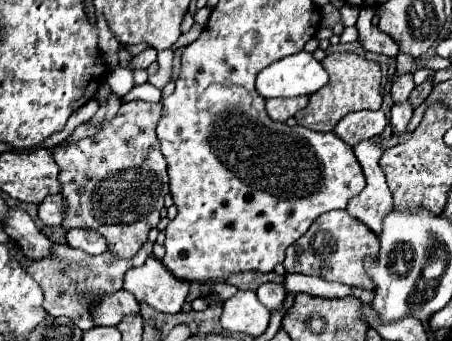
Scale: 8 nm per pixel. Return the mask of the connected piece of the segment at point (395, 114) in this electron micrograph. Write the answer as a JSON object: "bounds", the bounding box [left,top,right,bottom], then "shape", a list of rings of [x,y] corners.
{"bounds":[390,102,412,136],"shape":[[[408,102],[404,104],[394,104],[392,106],[392,118],[390,118],[390,126],[392,126],[392,136],[402,136],[406,132],[406,126],[412,118],[412,106]]]}

